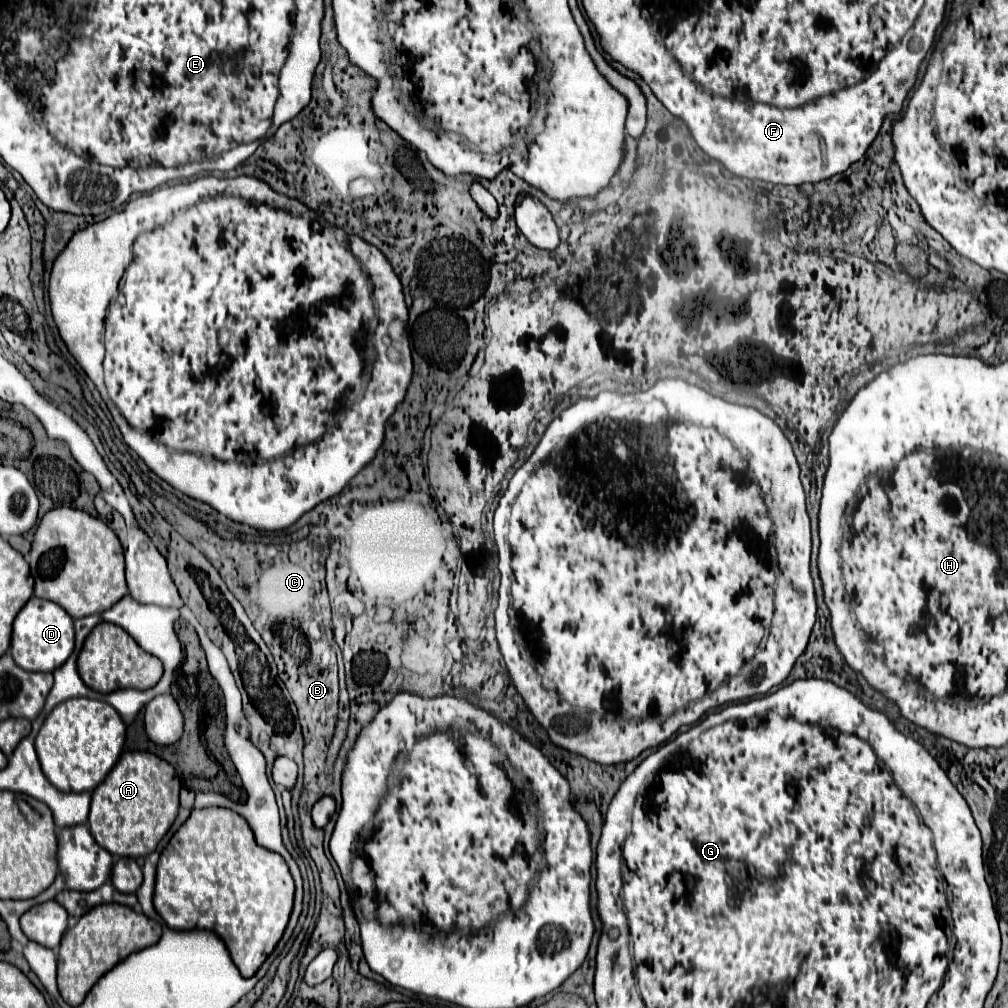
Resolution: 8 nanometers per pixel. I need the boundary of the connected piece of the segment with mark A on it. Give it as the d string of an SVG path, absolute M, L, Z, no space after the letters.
M126 752L92 792L88 826L94 840L114 856L140 858L156 850L178 816L182 782L174 768L150 752Z

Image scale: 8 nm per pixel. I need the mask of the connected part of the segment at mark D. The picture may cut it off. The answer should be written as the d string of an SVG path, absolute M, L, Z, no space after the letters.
M32 596L26 606L18 612L12 632L12 658L24 670L34 672L54 672L60 668L74 650L74 620L64 612L62 606L50 600L40 600Z

